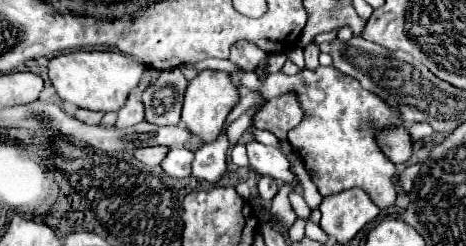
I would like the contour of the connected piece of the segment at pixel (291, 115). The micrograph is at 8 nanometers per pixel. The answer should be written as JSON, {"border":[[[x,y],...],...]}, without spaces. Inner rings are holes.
{"border":[[[293,94],[273,98],[253,116],[253,124],[261,130],[273,132],[279,140],[287,140],[287,132],[295,128],[303,118],[303,110]]]}

